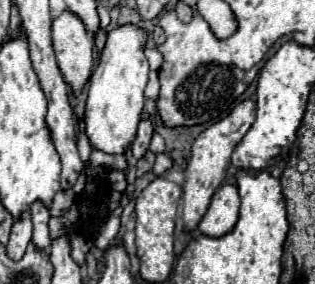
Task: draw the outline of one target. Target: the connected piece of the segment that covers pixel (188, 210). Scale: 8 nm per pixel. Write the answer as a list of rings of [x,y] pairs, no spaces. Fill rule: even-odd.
[[[246,100],[238,106],[234,106],[234,110],[224,120],[216,122],[214,126],[204,130],[194,140],[192,158],[186,166],[186,182],[184,182],[184,194],[182,194],[184,202],[182,202],[182,216],[180,216],[186,232],[192,232],[198,226],[198,222],[202,220],[202,216],[206,214],[212,194],[220,188],[220,184],[224,180],[224,172],[226,172],[226,166],[230,164],[230,156],[232,156],[234,148],[238,146],[238,142],[246,136],[246,132],[254,124],[254,118],[256,118],[254,102]]]

